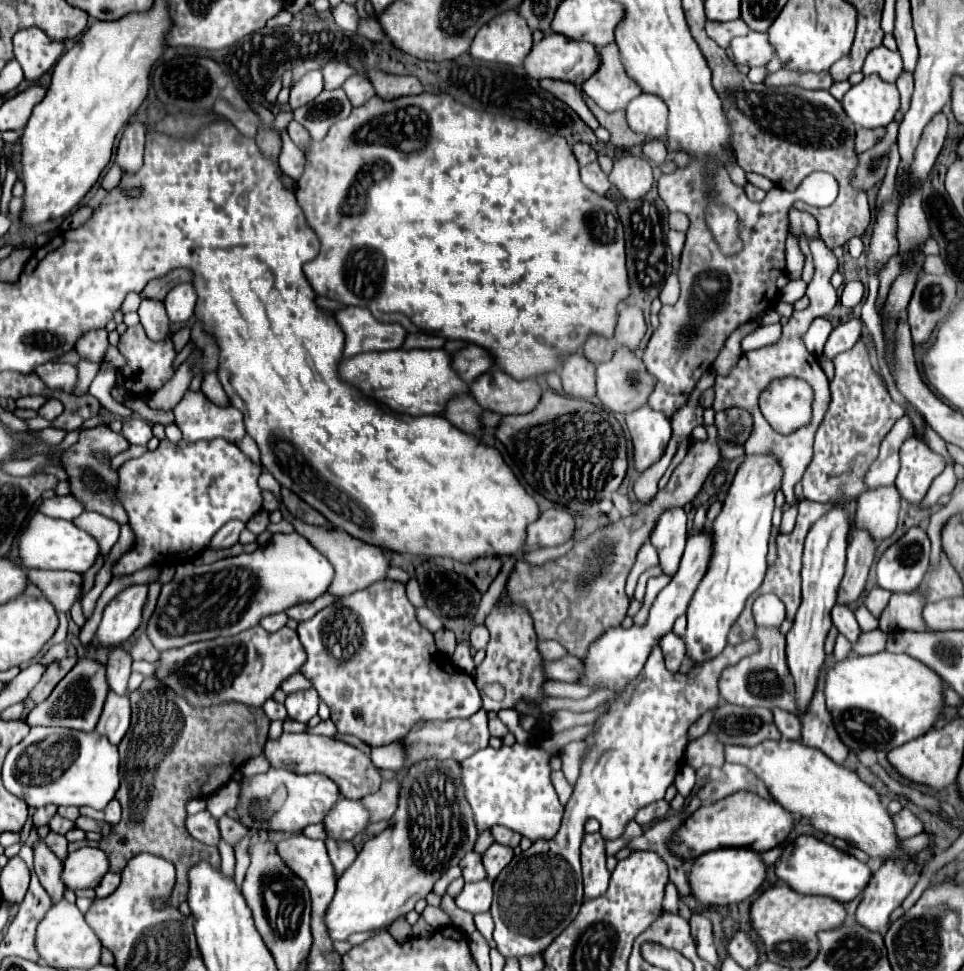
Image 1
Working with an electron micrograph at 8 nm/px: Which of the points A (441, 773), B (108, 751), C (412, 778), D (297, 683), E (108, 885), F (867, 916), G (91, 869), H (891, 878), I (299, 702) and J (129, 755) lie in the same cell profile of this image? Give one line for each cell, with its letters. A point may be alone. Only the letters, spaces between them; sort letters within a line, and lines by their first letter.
A C
B
D
E
F H
G
I
J

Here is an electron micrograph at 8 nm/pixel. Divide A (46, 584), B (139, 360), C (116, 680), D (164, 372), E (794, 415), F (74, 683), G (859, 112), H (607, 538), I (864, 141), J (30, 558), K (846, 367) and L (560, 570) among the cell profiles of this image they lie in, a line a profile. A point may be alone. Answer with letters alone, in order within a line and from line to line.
A
B D
C
E
F
G
H L
I
J
K

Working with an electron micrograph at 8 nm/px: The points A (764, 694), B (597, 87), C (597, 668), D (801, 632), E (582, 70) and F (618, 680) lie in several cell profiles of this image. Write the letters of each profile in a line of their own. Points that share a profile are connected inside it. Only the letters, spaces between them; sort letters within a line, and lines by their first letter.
A
B
C F
D
E

